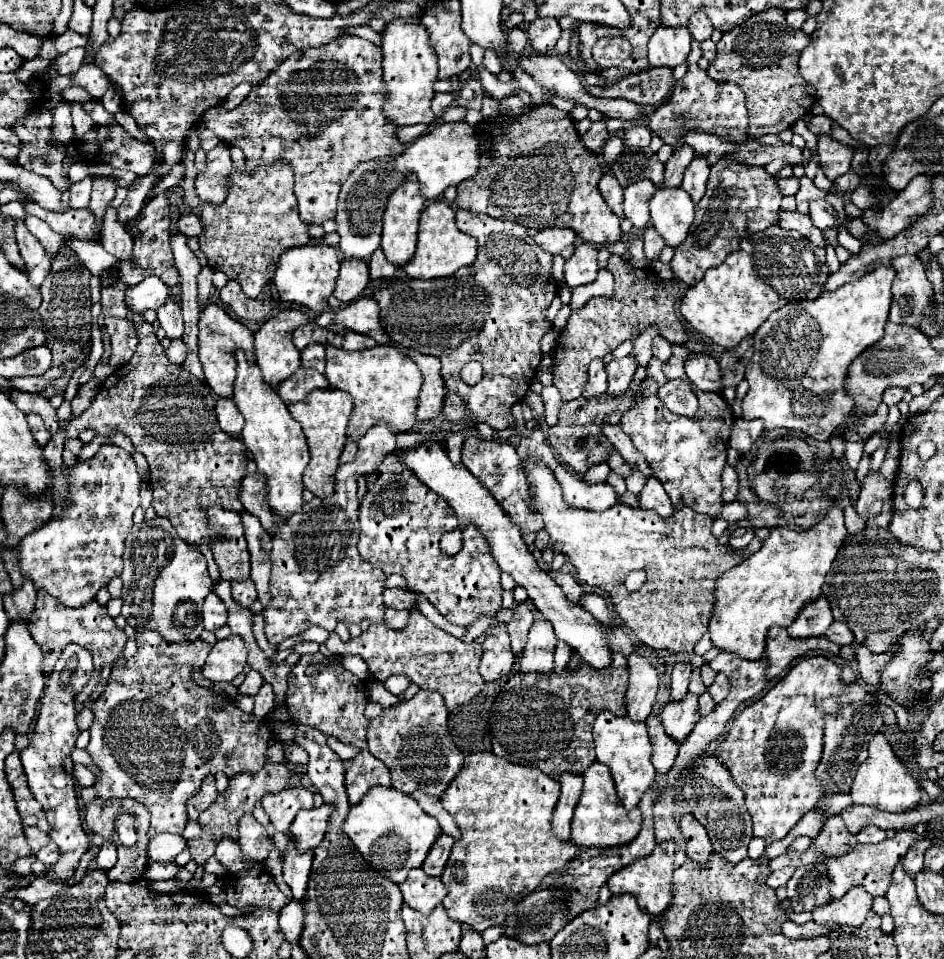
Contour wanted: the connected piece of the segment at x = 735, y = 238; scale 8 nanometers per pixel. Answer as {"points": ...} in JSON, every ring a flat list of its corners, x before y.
{"points":[[719,159,711,165,711,175,703,199,695,205,695,221,687,239,675,249,669,267,675,279,695,285,703,279,707,269,725,261,725,257,739,249,739,241,755,231,763,231,779,223,783,193,779,191,777,177,769,175,765,167,751,167,731,159]]}

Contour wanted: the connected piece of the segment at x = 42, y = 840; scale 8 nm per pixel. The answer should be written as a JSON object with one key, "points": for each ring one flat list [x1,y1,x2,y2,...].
{"points":[[25,827,25,837,31,847,31,855,37,855,37,851,49,843,49,837,45,833,41,833,37,827]]}

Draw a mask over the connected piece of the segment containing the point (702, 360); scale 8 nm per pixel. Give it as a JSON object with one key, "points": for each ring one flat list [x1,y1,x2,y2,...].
{"points":[[691,351,691,355,687,355,685,373,691,379,691,383,701,391,717,391,719,393,723,389,723,385,719,381,721,369,709,353]]}

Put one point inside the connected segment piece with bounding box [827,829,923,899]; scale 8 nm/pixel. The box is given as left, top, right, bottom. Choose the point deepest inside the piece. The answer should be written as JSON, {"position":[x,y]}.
{"position":[871,866]}

